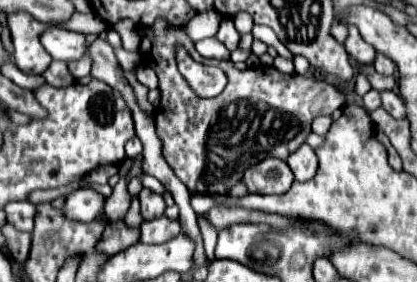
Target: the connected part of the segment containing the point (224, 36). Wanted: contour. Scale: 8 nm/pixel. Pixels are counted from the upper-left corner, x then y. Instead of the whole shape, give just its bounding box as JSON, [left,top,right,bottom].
[216,19,240,51]

